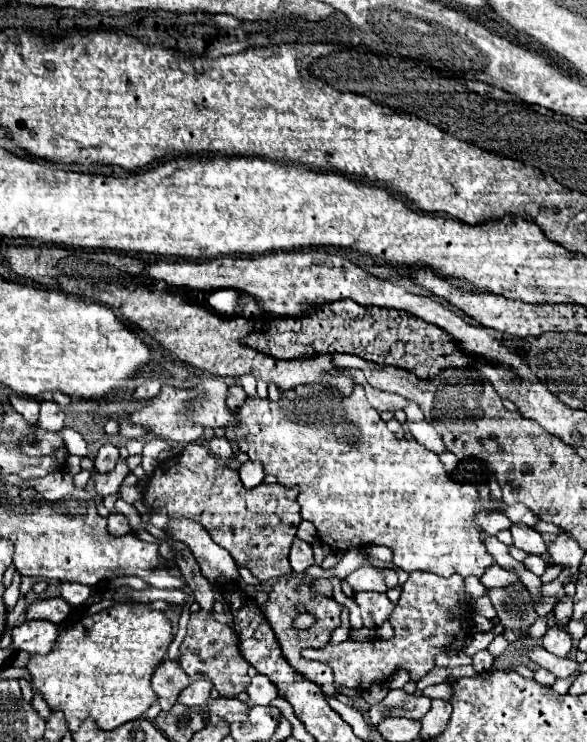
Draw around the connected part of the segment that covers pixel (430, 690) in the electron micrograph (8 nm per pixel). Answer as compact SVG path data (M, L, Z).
M440 684L440 686L428 686L428 688L424 688L422 690L422 694L424 696L428 696L428 698L450 698L452 696L452 686L450 684Z

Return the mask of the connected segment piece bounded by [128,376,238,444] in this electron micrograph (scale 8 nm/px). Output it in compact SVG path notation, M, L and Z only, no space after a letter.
M208 376L206 382L202 382L202 386L188 388L188 390L164 386L160 396L150 400L150 404L146 404L146 408L142 408L140 412L130 414L128 420L134 424L146 426L150 432L154 432L160 438L174 440L178 444L190 444L202 438L202 432L206 426L232 428L238 424L236 414L230 412L226 406L226 392L228 392L228 384L218 376Z

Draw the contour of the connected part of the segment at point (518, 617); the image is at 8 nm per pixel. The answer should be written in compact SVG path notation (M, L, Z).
M516 582L508 588L496 588L488 590L488 596L498 612L500 622L506 626L506 630L514 628L528 628L536 620L536 612L532 608L530 592L522 582Z

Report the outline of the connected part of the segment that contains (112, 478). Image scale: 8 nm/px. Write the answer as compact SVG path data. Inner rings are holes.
M124 458L118 460L118 464L116 464L116 468L112 472L108 472L108 474L98 474L96 472L96 492L100 496L118 494L118 490L122 486L124 478L128 476L128 472L130 472L130 468L128 468L128 462Z

